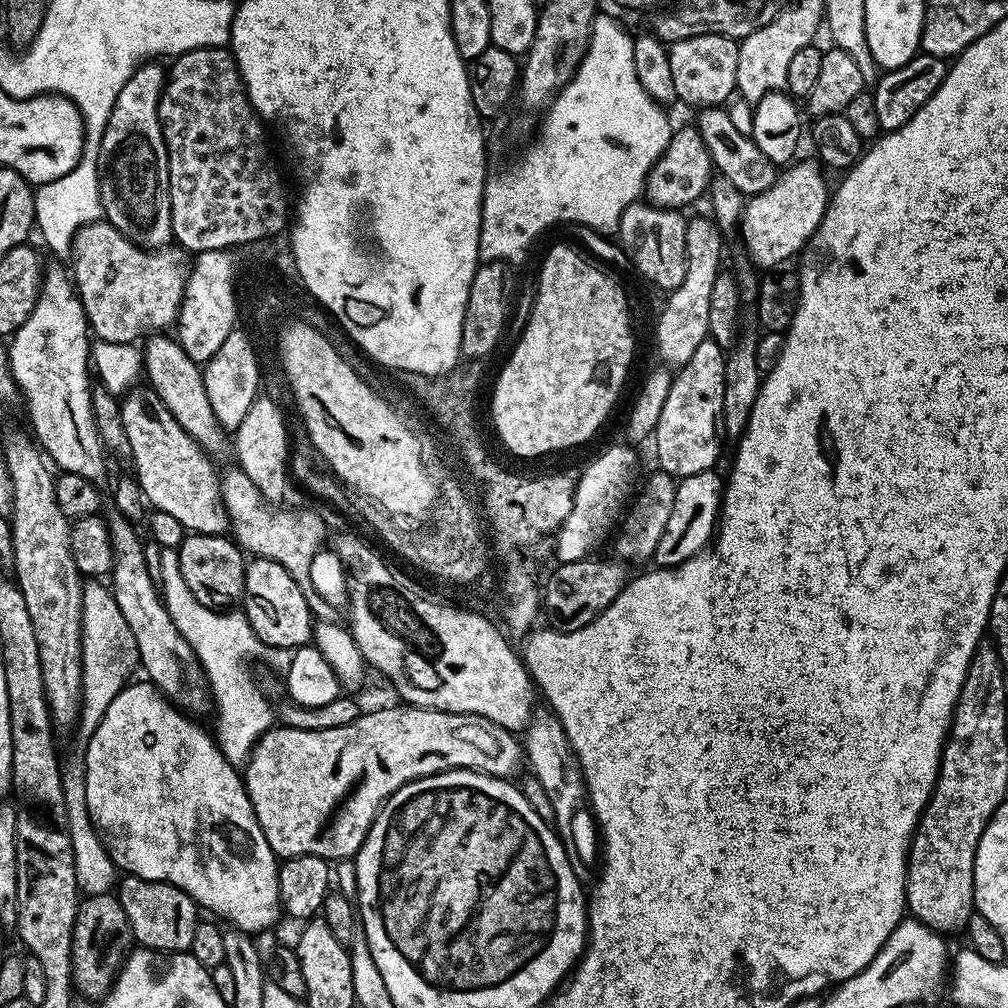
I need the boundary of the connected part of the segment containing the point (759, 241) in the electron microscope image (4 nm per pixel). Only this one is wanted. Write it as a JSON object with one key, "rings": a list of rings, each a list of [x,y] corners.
{"rings":[[[815,159],[802,160],[785,167],[766,191],[751,197],[744,205],[738,235],[744,239],[757,269],[772,270],[791,256],[799,257],[826,214],[830,188],[828,192],[825,169]]]}

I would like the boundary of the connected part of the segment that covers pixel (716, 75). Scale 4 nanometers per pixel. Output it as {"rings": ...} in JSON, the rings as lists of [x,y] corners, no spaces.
{"rings":[[[698,34],[694,38],[676,40],[669,47],[670,74],[674,77],[676,100],[685,100],[688,104],[696,104],[700,108],[710,108],[723,105],[733,99],[736,92],[736,75],[738,74],[739,43],[722,34]]]}

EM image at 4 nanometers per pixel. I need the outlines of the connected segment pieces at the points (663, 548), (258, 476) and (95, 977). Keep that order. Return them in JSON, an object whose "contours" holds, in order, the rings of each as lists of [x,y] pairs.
{"contours":[[[[719,471],[690,474],[676,485],[674,506],[666,521],[666,530],[656,547],[655,563],[662,568],[677,568],[682,562],[700,555],[713,543],[718,528],[720,509],[724,499],[725,481],[720,480]]],[[[264,396],[257,397],[250,410],[246,412],[245,418],[234,430],[232,446],[233,449],[236,448],[237,465],[254,482],[254,486],[259,488],[264,500],[271,504],[281,503],[286,492],[286,484],[290,482],[288,475],[290,442],[287,423],[279,408]]],[[[107,892],[84,896],[74,918],[72,939],[72,983],[81,997],[99,1002],[111,990],[124,959],[134,947],[130,922],[119,895]]]]}

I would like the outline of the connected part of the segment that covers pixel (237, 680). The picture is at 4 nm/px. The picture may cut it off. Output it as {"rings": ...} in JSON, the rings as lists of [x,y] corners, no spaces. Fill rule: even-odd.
{"rings":[[[165,548],[161,554],[162,578],[158,587],[162,599],[174,626],[194,650],[198,662],[204,667],[208,686],[214,701],[214,739],[220,746],[221,754],[238,770],[248,765],[254,746],[274,724],[274,708],[264,697],[262,689],[256,685],[252,672],[248,669],[248,660],[256,660],[264,656],[264,660],[272,668],[287,670],[292,661],[292,652],[286,648],[269,648],[254,634],[248,617],[240,610],[217,610],[210,606],[202,606],[194,594],[190,594],[190,586],[186,586],[186,578],[182,578],[182,570],[178,566],[178,551]]]}

